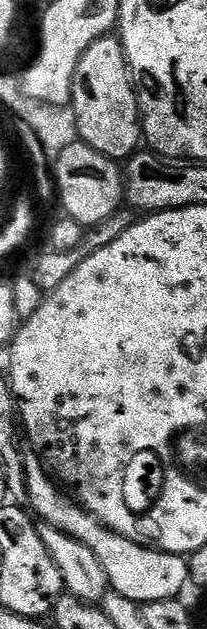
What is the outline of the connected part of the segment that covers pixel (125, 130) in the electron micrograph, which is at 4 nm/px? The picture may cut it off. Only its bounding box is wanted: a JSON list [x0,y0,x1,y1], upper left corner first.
[71,35,142,161]

